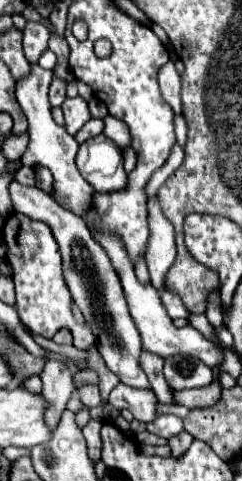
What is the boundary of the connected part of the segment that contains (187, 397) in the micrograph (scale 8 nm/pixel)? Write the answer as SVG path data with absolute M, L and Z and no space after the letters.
M213 381L211 385L207 387L201 387L201 389L185 389L185 391L175 391L175 397L173 401L189 407L189 409L195 409L195 407L211 407L219 401L219 395L221 395L221 383L219 381Z

